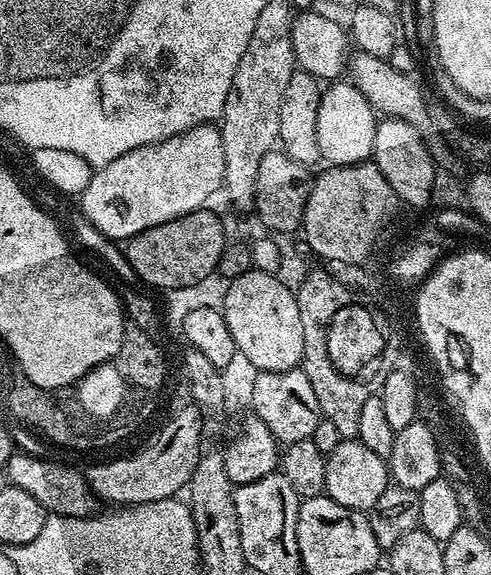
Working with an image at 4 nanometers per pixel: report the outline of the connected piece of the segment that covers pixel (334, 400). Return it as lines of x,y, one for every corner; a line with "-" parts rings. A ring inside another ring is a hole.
324,286
316,290
316,298
304,298
304,302
296,299
299,306
299,316
301,317
303,332
303,360
300,369
310,382
314,391
315,399
321,417
330,420
336,425
341,439
355,439
361,428
362,409
365,407
367,398
364,398
364,386
356,386
356,382
348,382
348,378
343,378
329,365
326,353
326,326
330,324
329,314
337,306
324,306

